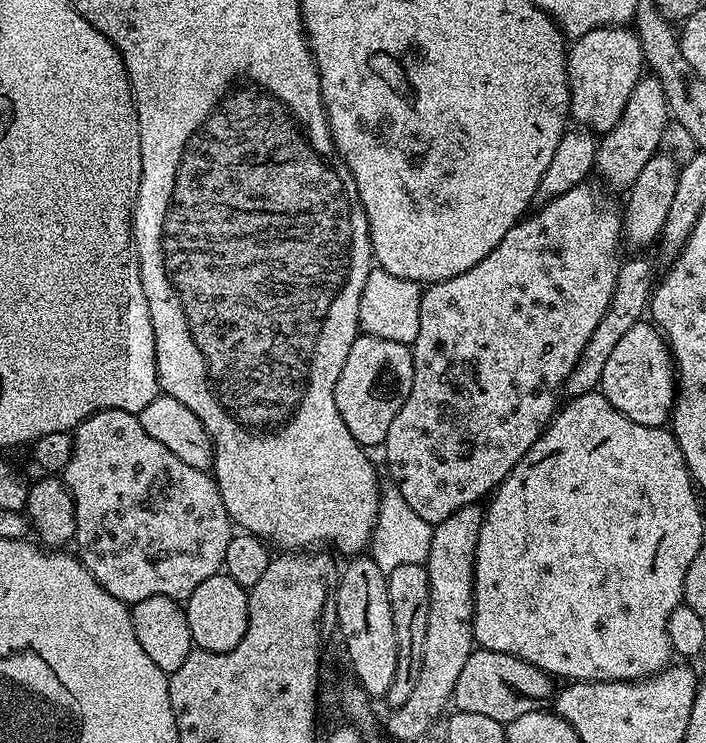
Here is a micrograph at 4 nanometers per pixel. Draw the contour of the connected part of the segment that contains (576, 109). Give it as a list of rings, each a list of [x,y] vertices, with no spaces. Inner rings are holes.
[[[631,27],[595,28],[575,37],[568,48],[571,119],[577,125],[596,134],[609,132],[618,122],[618,118],[622,118],[622,110],[626,110],[626,101],[645,68],[640,40]]]

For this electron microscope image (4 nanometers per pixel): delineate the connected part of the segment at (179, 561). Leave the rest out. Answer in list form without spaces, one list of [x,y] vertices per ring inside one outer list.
[[[102,410],[82,421],[74,429],[72,457],[64,467],[62,479],[64,485],[72,492],[72,501],[76,511],[74,548],[77,548],[75,551],[78,553],[78,559],[81,564],[86,566],[89,574],[123,604],[131,606],[142,602],[142,598],[154,598],[155,596],[168,596],[172,600],[187,601],[188,596],[194,594],[194,590],[198,590],[198,586],[202,586],[202,582],[206,582],[206,578],[217,575],[223,569],[226,546],[234,535],[234,525],[222,502],[222,494],[218,490],[215,479],[203,468],[186,466],[186,462],[182,462],[182,458],[178,458],[178,454],[170,454],[170,450],[166,450],[166,446],[162,446],[162,442],[150,438],[150,434],[146,434],[146,430],[142,430],[142,422],[137,413],[126,410]]]

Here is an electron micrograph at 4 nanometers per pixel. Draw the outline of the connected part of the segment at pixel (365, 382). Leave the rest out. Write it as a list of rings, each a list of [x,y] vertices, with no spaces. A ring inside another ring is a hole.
[[[357,335],[350,354],[346,354],[346,366],[338,374],[338,386],[334,386],[334,402],[338,402],[338,414],[346,422],[346,430],[365,449],[383,445],[386,434],[402,402],[410,398],[410,386],[414,386],[414,362],[409,345],[390,342],[386,338]]]

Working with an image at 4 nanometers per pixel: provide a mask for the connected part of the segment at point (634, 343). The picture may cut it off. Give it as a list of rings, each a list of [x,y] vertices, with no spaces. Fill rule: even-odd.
[[[635,324],[614,346],[606,367],[602,370],[599,391],[626,418],[642,426],[663,428],[669,423],[672,403],[676,401],[676,369],[668,341],[660,335],[655,324]]]

